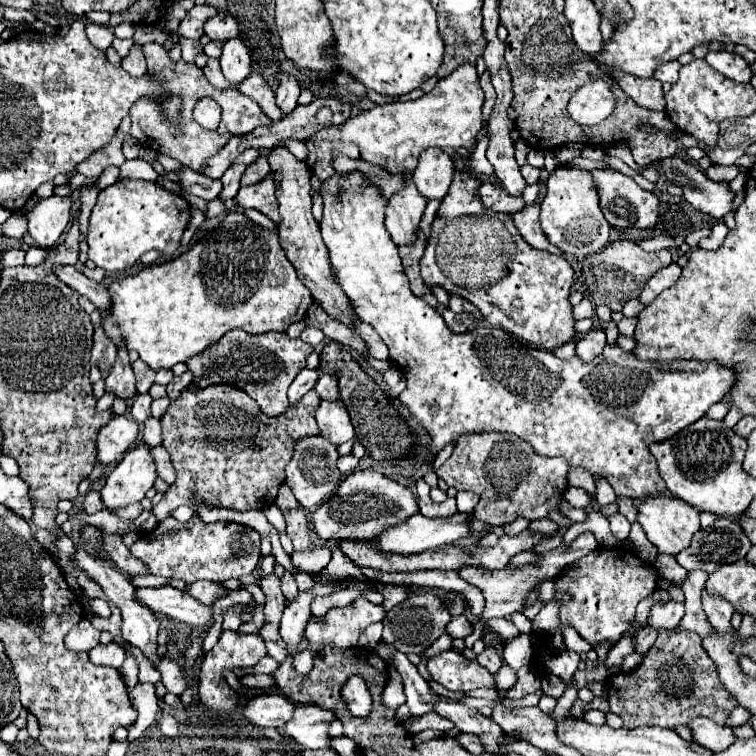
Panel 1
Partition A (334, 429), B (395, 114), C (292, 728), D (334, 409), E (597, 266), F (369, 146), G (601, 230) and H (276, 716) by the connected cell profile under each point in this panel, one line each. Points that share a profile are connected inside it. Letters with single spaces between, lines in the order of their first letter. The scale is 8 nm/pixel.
A D
B F
C
E
G
H

